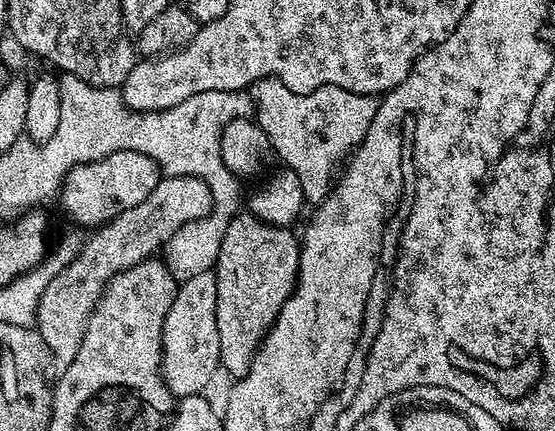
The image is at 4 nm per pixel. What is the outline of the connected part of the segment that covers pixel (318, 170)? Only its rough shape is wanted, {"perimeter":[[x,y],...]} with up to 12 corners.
{"perimeter":[[332,85],[253,86],[274,156],[327,198],[378,110],[372,94]]}

